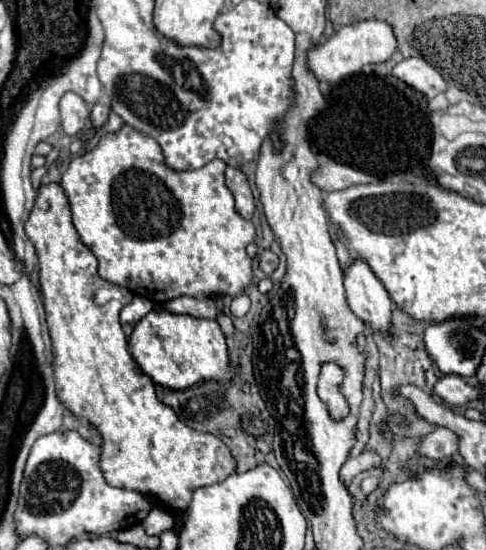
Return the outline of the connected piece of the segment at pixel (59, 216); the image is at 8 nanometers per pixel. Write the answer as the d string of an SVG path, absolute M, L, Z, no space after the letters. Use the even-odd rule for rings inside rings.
M51 182L39 186L35 206L25 222L25 232L35 246L39 258L39 276L47 326L53 342L53 370L57 384L57 398L77 416L87 418L103 436L103 462L101 470L111 486L139 490L157 496L161 502L175 510L185 510L191 496L201 486L223 482L233 470L235 460L227 446L213 434L191 430L179 422L177 414L157 400L153 380L143 374L127 350L127 338L119 324L119 310L133 300L127 288L103 280L97 274L95 254L81 242L71 220L71 206L61 184Z

